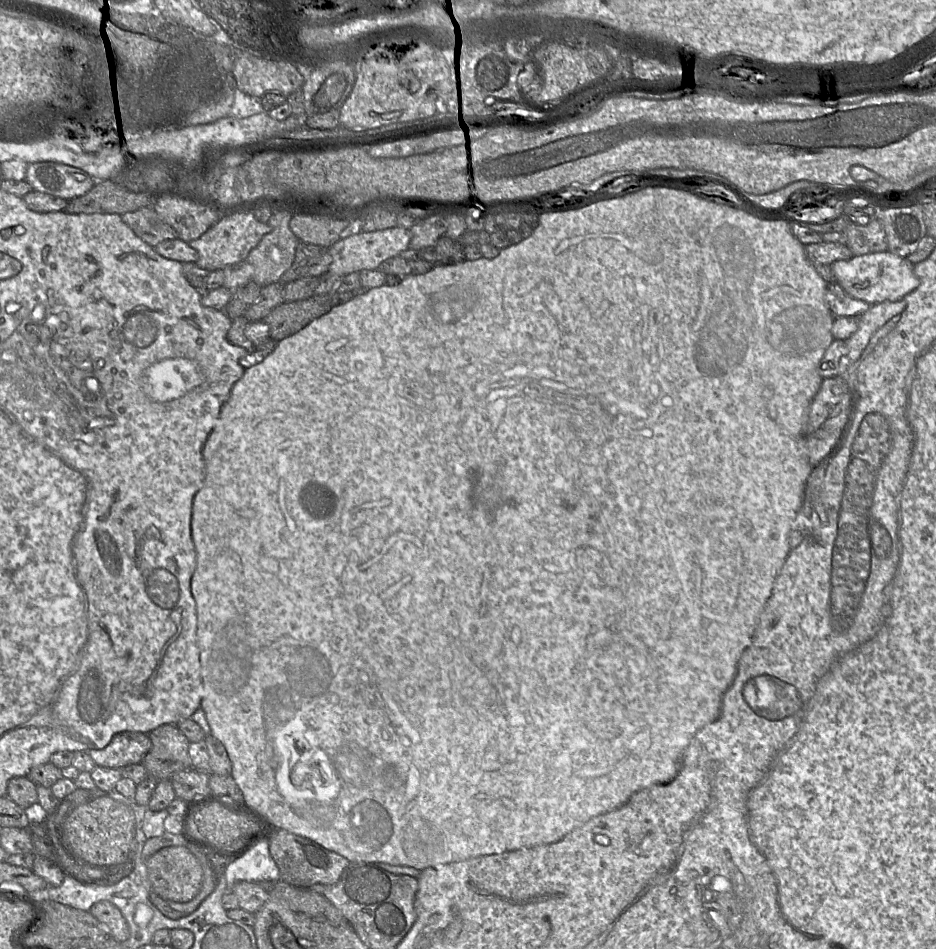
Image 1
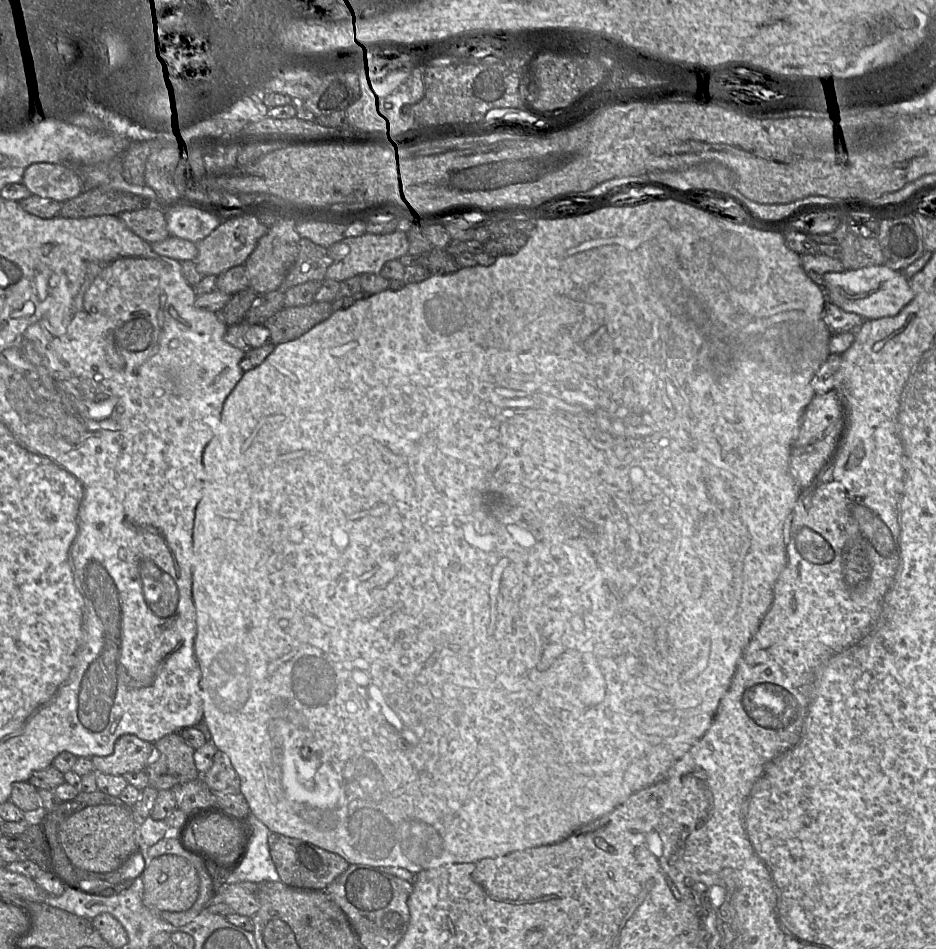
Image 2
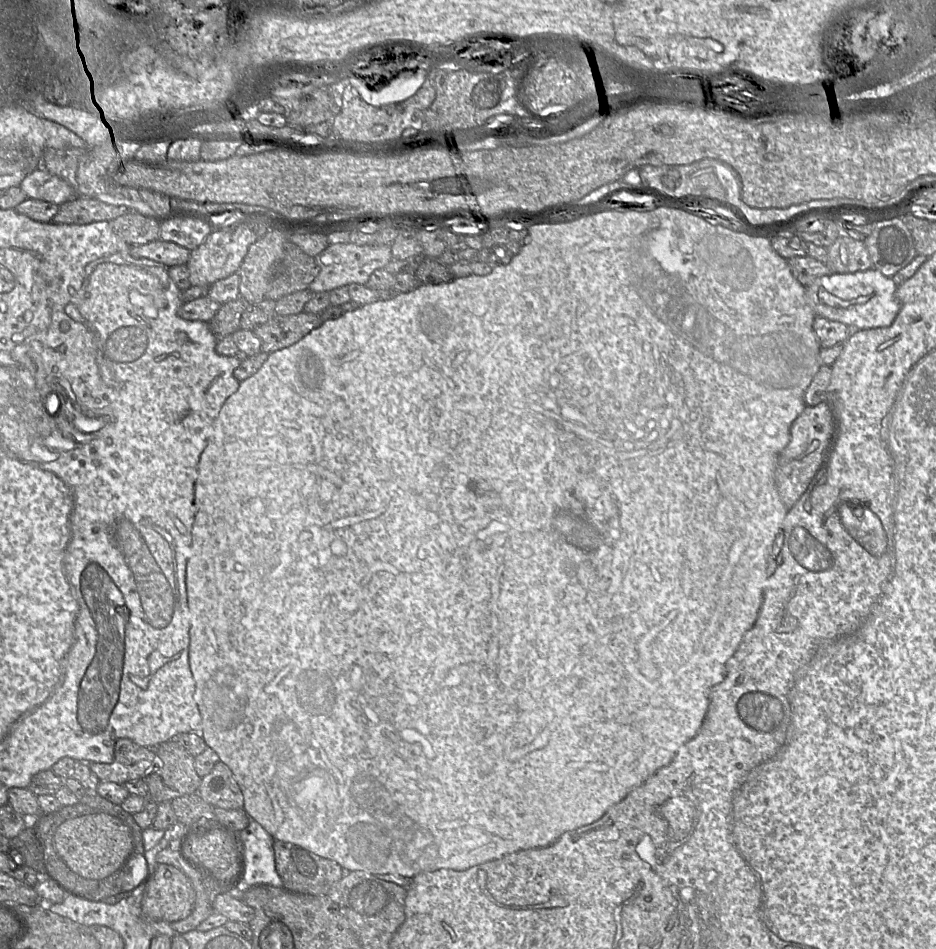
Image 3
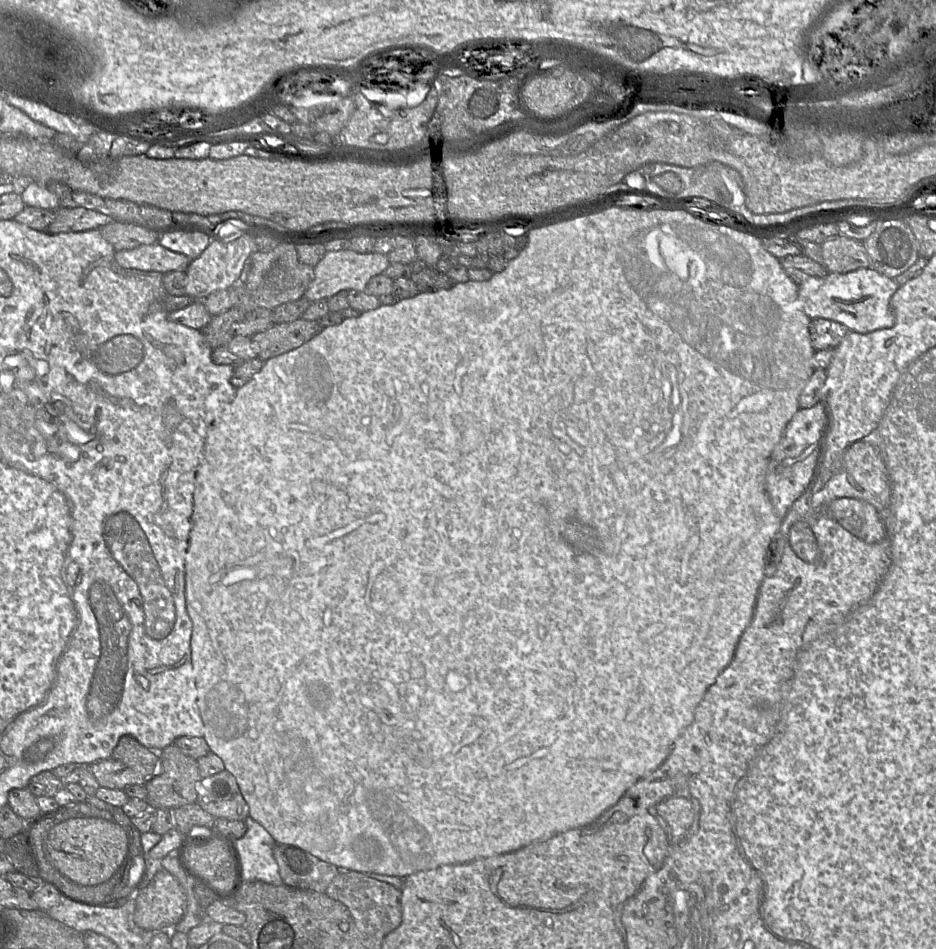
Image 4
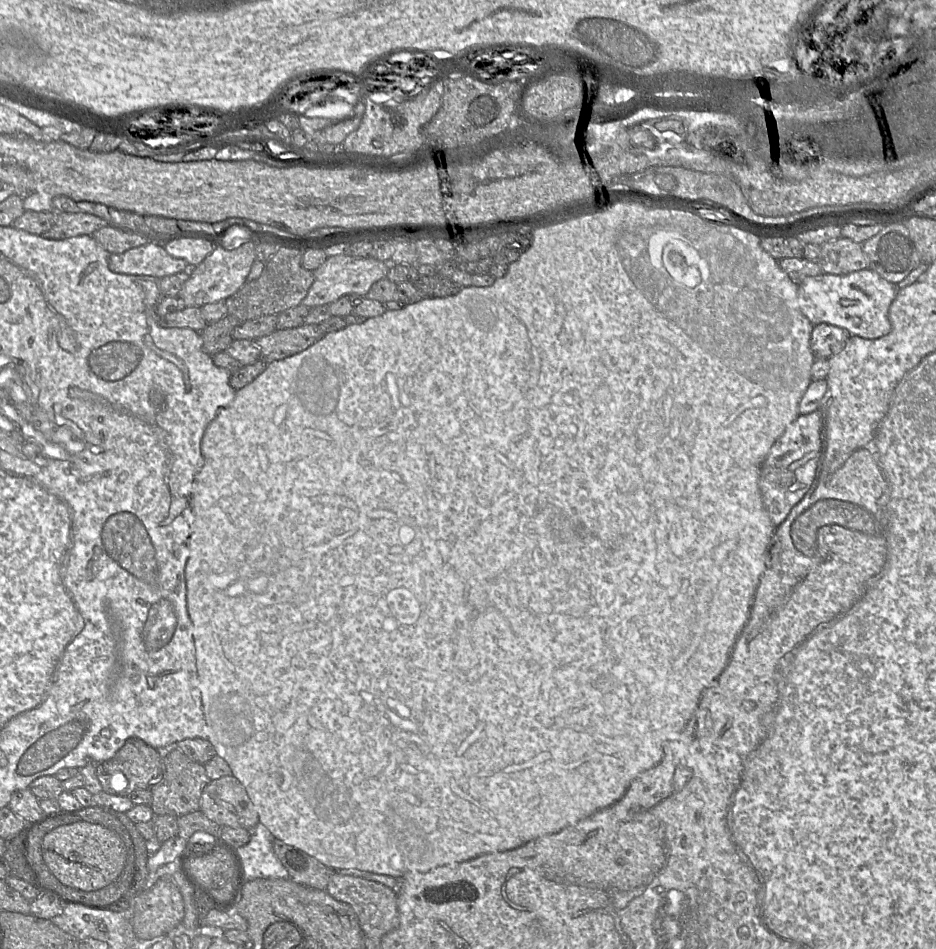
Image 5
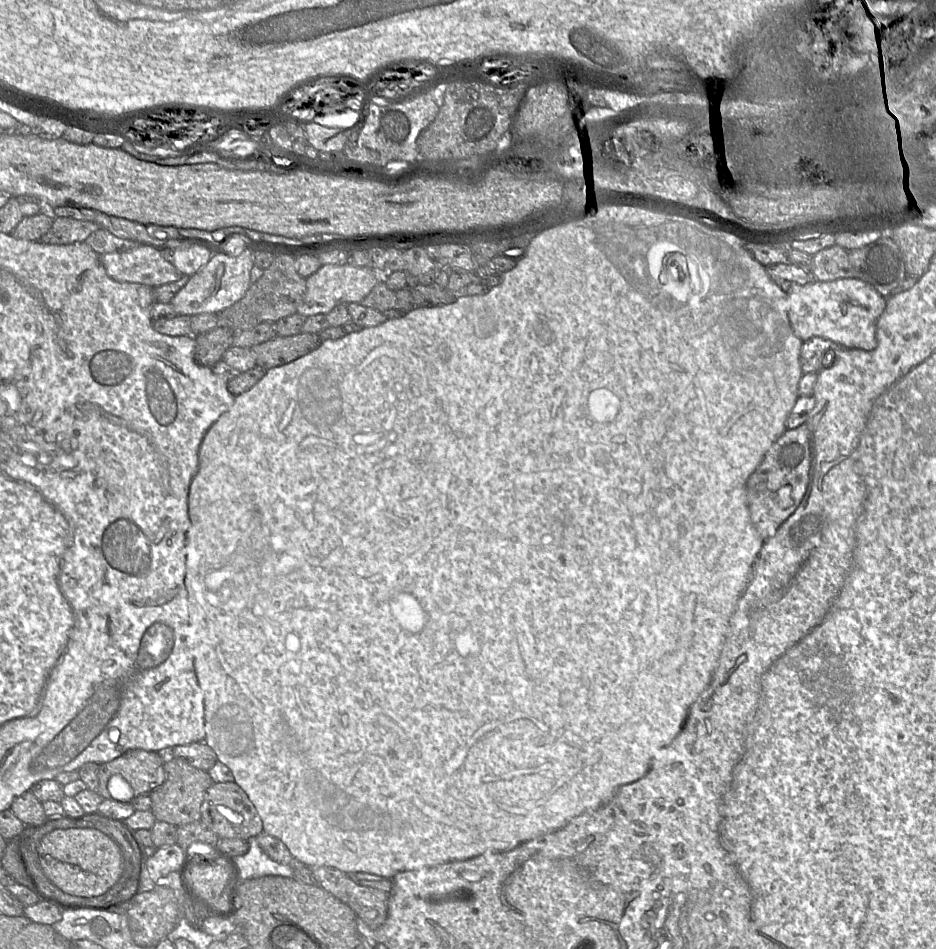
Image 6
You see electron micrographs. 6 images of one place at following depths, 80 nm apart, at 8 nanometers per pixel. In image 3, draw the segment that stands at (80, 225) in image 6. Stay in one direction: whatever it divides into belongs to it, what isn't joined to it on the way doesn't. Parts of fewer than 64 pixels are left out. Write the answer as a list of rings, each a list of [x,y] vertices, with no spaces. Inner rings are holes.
[[[76,197],[61,204],[51,222],[55,224],[89,224],[111,221],[130,210],[125,206],[111,205],[98,199]]]

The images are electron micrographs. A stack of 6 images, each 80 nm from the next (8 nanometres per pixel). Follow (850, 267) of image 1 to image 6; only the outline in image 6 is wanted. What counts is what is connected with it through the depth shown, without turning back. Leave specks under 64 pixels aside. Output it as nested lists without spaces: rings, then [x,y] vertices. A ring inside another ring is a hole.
[[[859,278],[812,280],[786,291],[786,308],[794,334],[803,343],[813,337],[830,340],[841,348],[872,350],[877,345],[876,326],[887,298]]]

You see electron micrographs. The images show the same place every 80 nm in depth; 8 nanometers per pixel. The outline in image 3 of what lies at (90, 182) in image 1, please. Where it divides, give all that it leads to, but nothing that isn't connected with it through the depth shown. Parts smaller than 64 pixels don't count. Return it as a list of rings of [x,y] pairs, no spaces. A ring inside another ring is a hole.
[[[43,167],[27,174],[20,188],[28,198],[50,202],[58,206],[74,198],[71,185],[62,178],[49,173]]]

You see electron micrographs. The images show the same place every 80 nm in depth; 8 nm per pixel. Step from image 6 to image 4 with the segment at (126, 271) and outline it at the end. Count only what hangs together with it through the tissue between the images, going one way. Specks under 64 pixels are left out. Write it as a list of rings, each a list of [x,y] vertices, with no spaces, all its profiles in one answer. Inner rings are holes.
[[[157,242],[117,251],[114,261],[123,268],[165,274],[170,271],[186,271],[191,259],[184,254],[165,248]]]

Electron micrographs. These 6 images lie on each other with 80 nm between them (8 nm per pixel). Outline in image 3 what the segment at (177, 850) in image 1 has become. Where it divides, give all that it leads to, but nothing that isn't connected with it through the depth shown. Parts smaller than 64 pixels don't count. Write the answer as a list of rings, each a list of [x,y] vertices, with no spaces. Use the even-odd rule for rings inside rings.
[[[158,864],[144,888],[142,914],[153,922],[179,921],[190,915],[195,899],[194,888],[183,871]]]

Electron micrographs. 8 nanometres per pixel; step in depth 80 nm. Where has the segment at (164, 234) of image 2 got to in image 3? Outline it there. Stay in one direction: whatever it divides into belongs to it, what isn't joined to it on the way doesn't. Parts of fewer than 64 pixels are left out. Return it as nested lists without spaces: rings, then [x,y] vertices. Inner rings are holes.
[[[129,211],[108,221],[114,233],[130,246],[156,241],[160,237],[160,220]]]

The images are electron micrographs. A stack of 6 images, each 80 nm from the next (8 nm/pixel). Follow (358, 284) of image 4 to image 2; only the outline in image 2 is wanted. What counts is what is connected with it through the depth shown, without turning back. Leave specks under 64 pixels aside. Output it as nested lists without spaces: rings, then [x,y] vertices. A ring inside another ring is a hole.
[[[404,231],[389,234],[365,233],[361,236],[344,238],[327,248],[329,267],[325,279],[341,282],[362,273],[378,272],[383,265],[408,253],[408,242]]]

